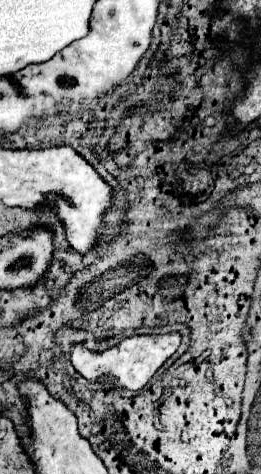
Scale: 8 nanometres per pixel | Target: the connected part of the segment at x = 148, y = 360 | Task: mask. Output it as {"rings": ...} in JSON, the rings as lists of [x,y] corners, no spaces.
{"rings":[[[173,332],[163,336],[131,336],[131,338],[125,338],[119,346],[105,352],[91,352],[77,344],[71,350],[71,364],[83,378],[91,382],[97,382],[101,378],[115,378],[113,382],[121,388],[141,390],[155,376],[155,372],[175,354],[175,350],[179,348],[179,342],[181,342],[181,336]]]}

